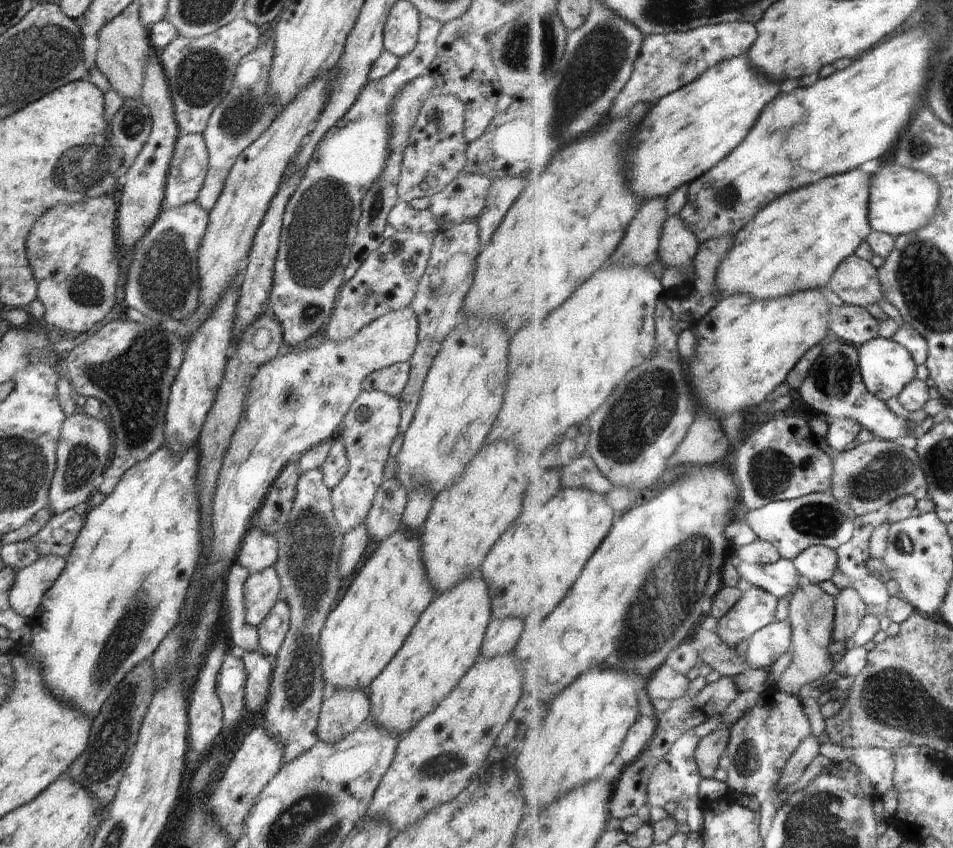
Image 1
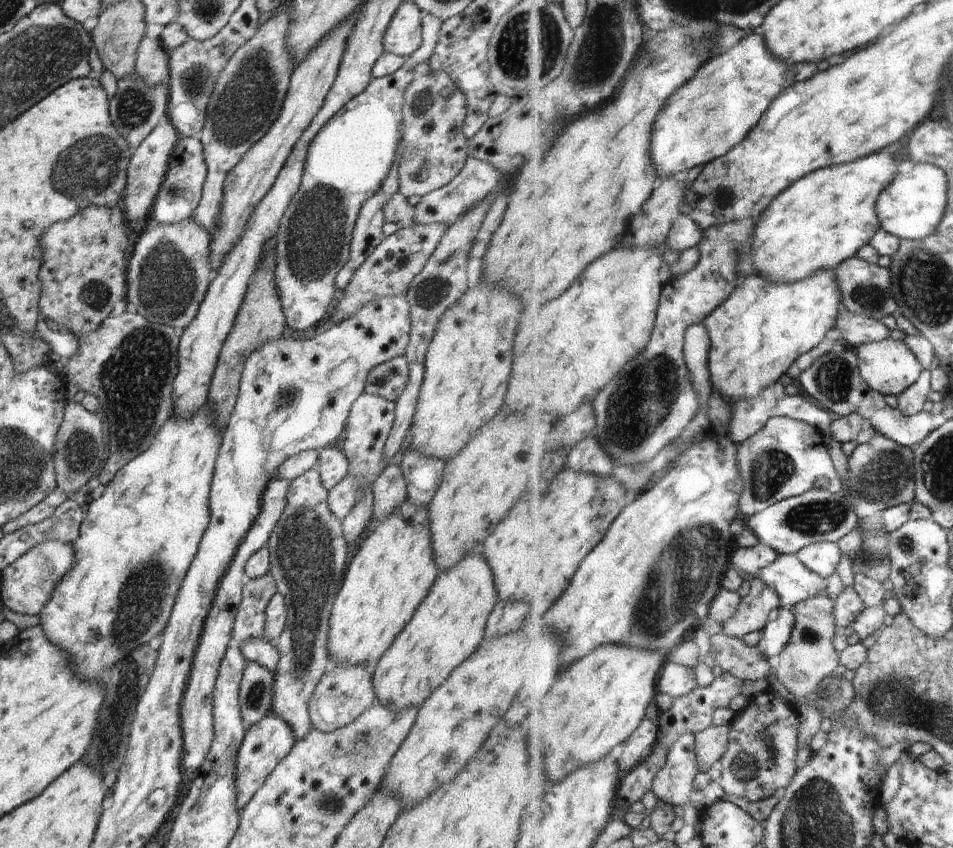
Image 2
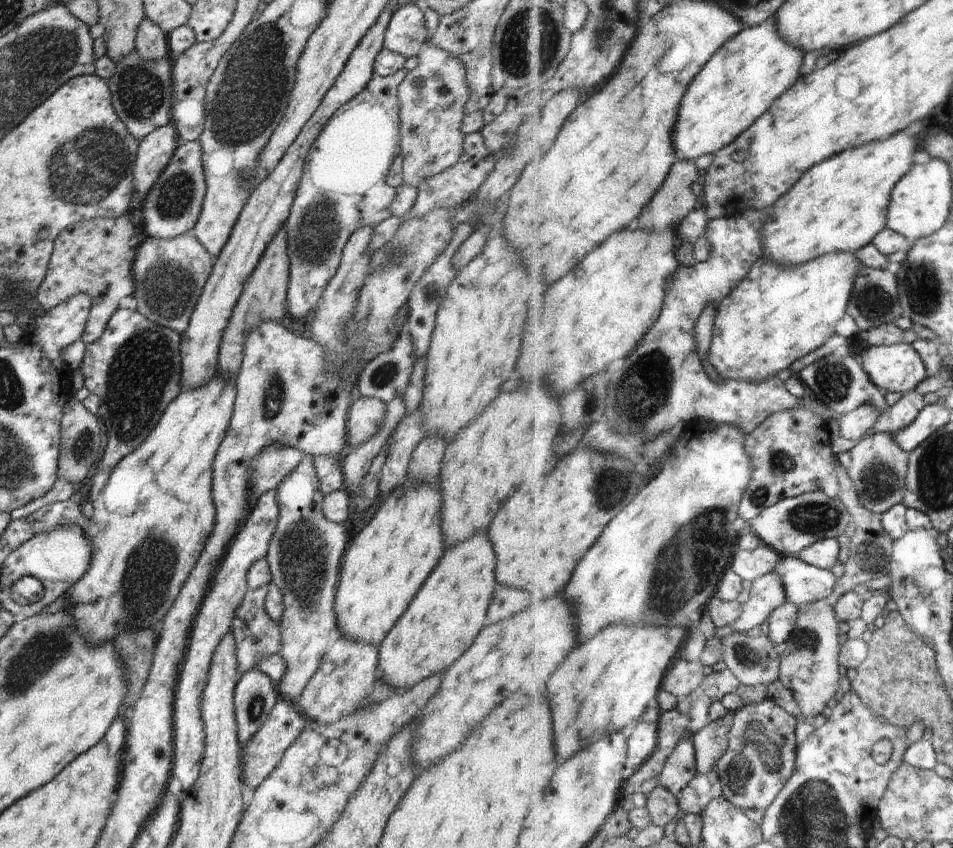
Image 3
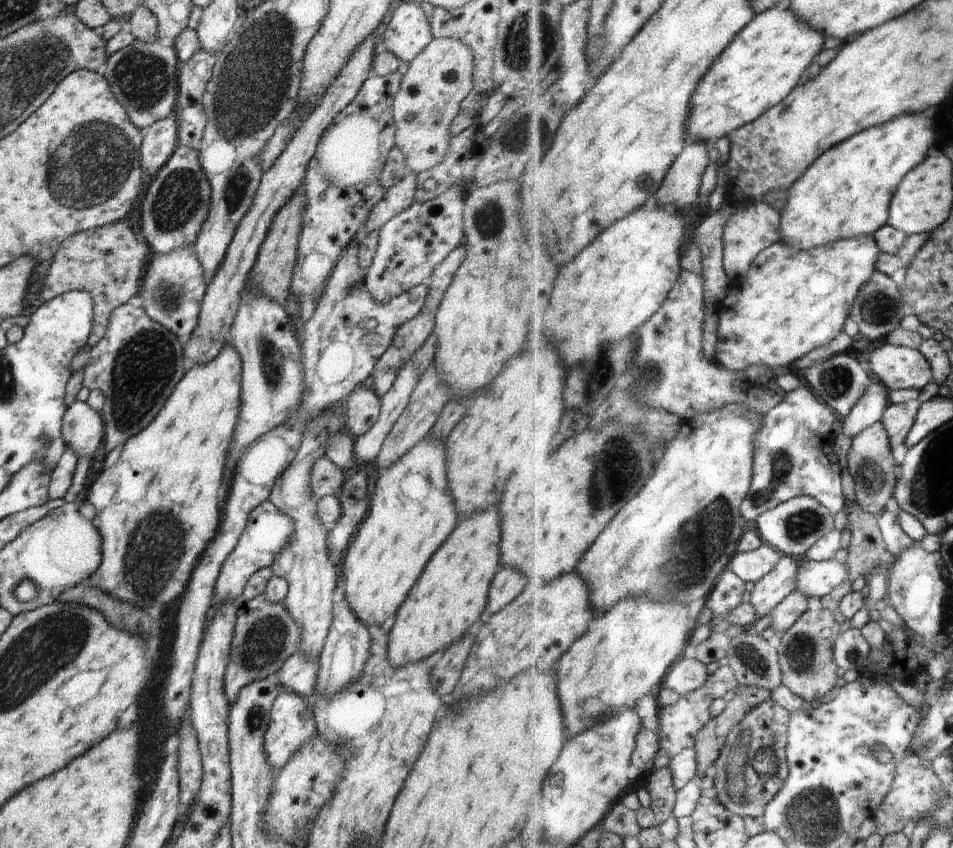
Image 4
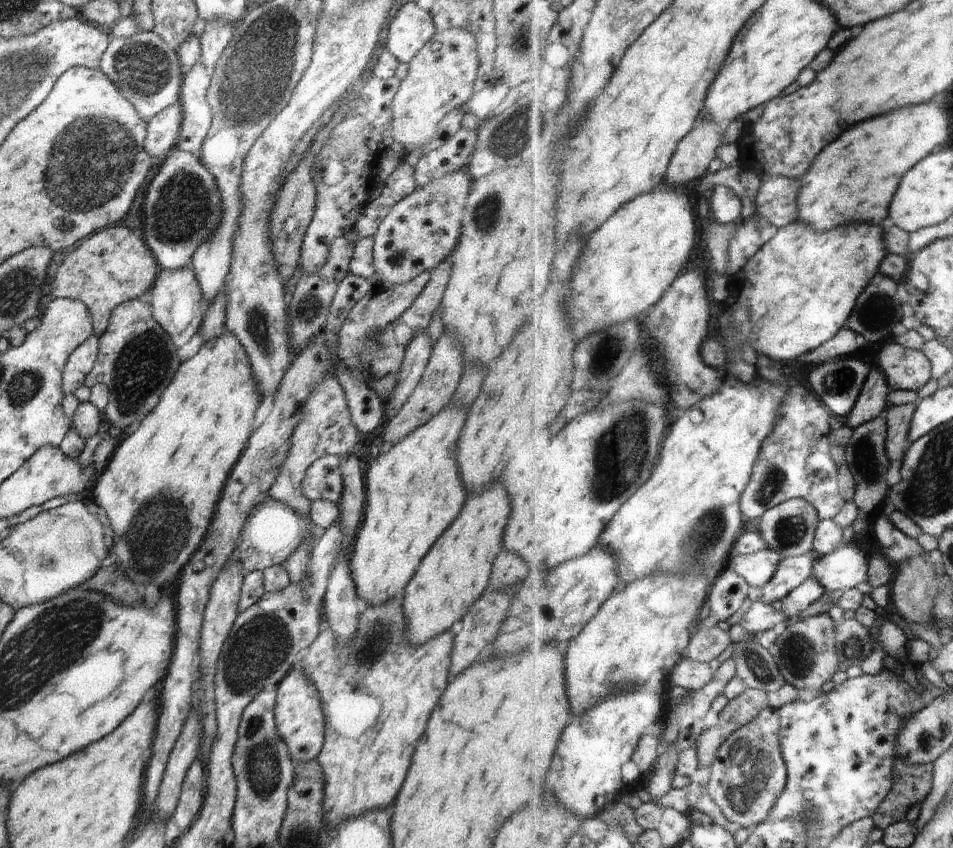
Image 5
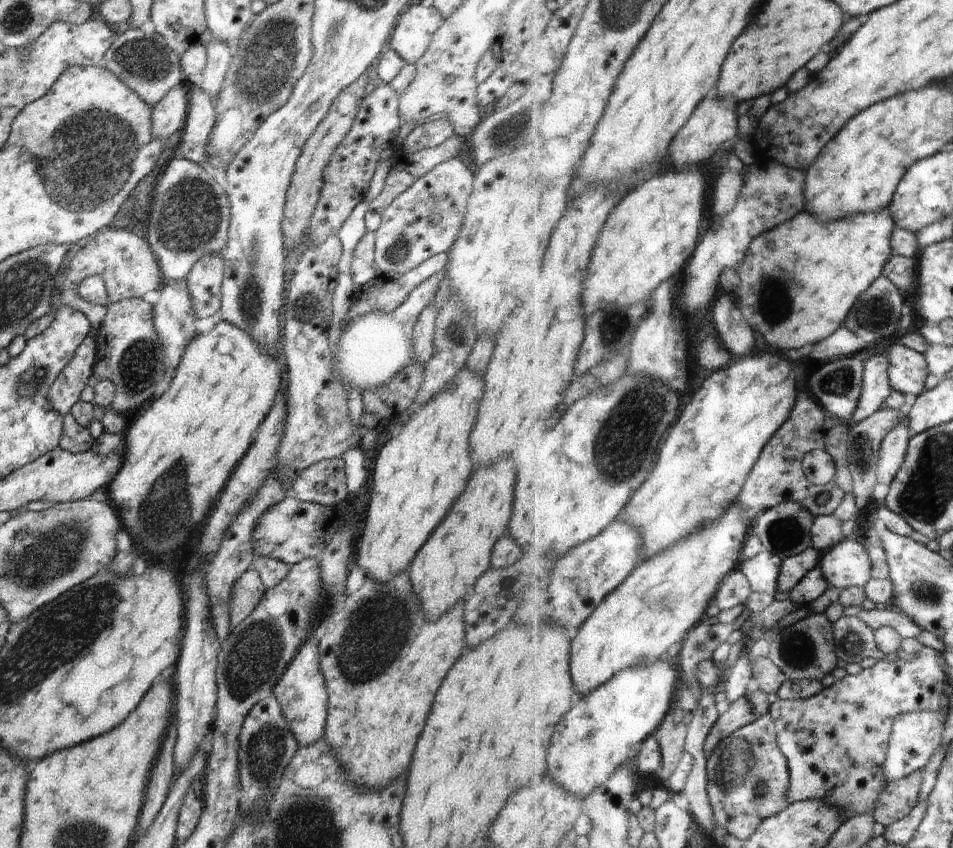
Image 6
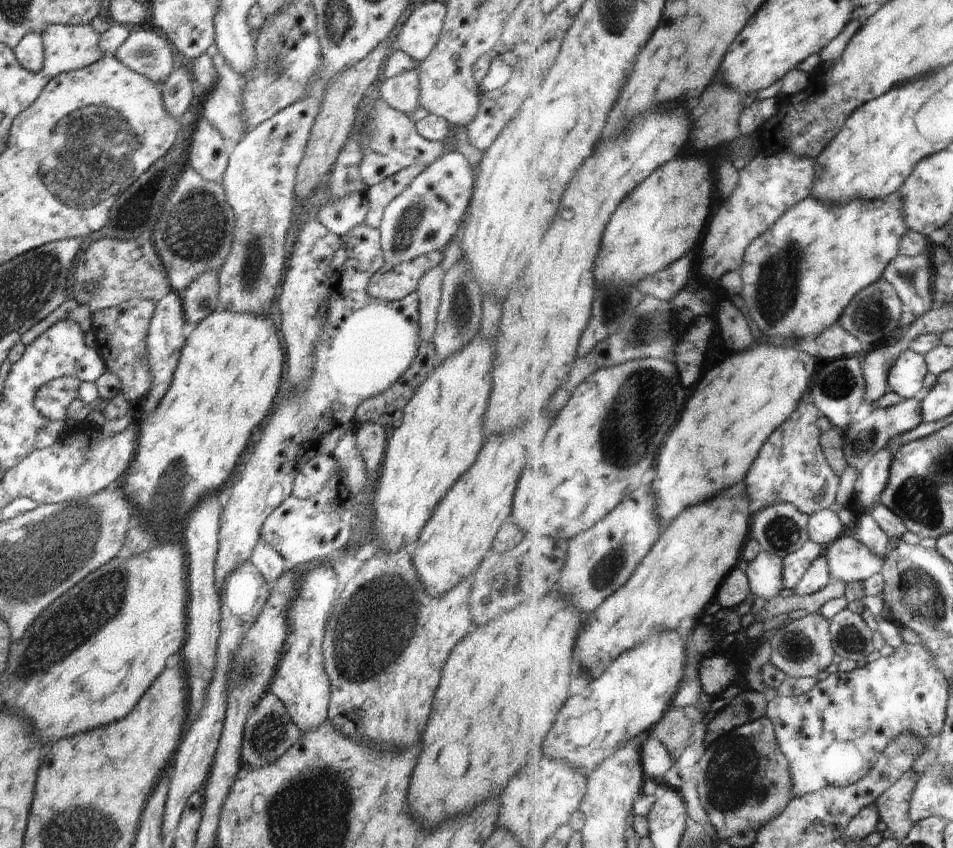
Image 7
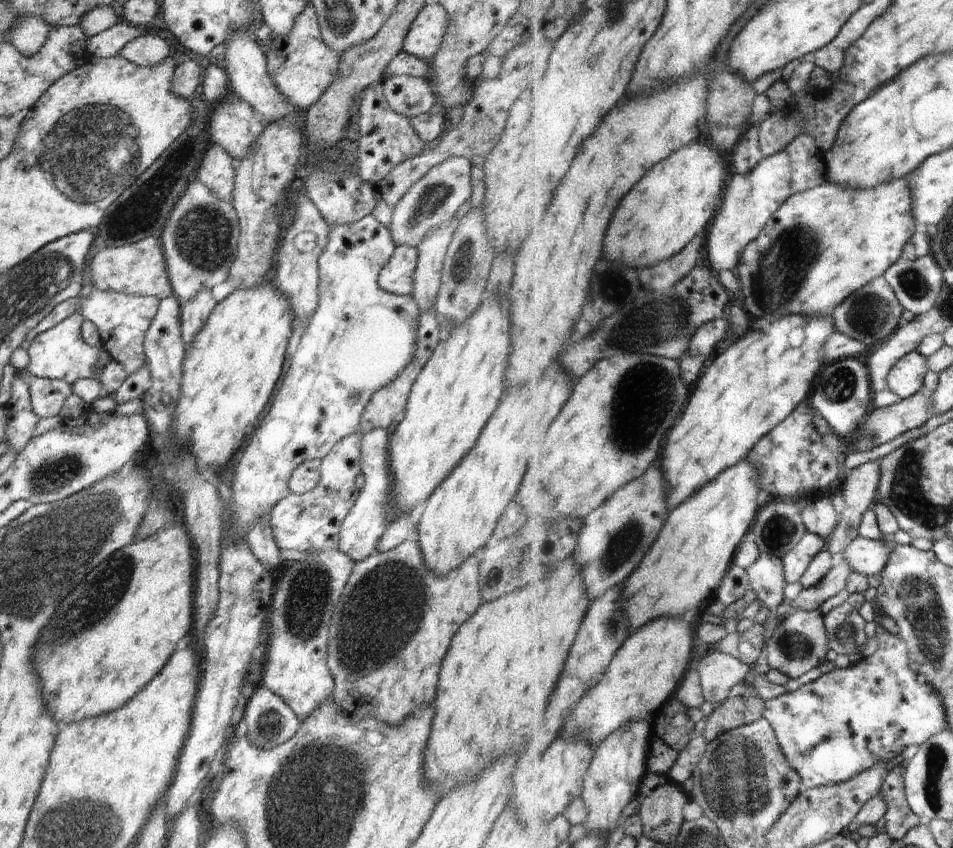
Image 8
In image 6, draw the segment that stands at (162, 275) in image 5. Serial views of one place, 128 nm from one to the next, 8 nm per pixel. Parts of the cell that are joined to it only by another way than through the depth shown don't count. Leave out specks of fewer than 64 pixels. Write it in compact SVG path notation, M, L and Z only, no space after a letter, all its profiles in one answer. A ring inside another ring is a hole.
M165 280L160 300L153 306L154 330L160 338L166 371L174 370L180 364L188 344L196 338L192 300L186 290L180 290L175 284L176 281Z

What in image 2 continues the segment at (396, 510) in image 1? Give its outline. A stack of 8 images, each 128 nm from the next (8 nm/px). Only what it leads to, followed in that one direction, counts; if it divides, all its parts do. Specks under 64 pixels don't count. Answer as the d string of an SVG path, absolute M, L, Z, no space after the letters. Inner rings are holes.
M391 462L373 482L373 518L378 523L388 517L407 498L407 485L398 462Z

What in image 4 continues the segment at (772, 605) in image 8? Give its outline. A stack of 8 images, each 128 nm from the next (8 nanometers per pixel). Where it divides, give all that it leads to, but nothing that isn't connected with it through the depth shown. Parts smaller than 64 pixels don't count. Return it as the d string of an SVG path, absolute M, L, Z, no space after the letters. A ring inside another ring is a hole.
M765 543L761 548L751 552L740 552L732 560L730 570L745 582L759 583L771 574L783 560L784 554L779 553L771 545Z

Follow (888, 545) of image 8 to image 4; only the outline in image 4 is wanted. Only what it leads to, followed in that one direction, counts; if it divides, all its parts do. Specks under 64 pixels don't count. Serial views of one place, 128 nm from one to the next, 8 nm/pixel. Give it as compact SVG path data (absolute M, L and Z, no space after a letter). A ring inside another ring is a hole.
M803 558L800 560L801 570L798 578L799 588L808 597L829 596L835 588L843 586L849 578L846 564L831 559L828 561L814 561Z

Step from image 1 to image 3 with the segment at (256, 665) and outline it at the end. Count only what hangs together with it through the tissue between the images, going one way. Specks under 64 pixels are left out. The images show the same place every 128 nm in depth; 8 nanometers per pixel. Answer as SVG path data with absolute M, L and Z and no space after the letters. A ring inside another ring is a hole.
M257 669L250 670L248 673L240 676L237 681L235 690L234 690L234 709L235 709L235 724L236 724L236 733L237 740L239 741L239 746L241 747L241 756L242 749L246 749L248 742L256 735L256 732L262 728L262 726L267 722L269 715L271 714L272 708L276 705L276 702L279 700L280 694L278 692L277 685L270 679L266 674L259 672Z

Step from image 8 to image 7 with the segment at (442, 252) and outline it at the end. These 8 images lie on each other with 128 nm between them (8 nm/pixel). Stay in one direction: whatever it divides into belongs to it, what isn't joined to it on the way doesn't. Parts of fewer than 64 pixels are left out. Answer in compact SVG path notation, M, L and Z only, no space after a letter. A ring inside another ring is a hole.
M440 265L434 266L418 282L416 294L419 298L419 337L426 344L432 343L434 336L444 275Z

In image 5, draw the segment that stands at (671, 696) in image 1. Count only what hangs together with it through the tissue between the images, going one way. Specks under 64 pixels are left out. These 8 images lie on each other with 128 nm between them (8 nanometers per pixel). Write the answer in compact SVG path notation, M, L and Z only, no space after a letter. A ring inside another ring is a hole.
M708 657L705 661L683 658L669 674L674 678L668 678L668 683L672 686L682 686L689 692L702 690L714 680L714 672L708 664Z

